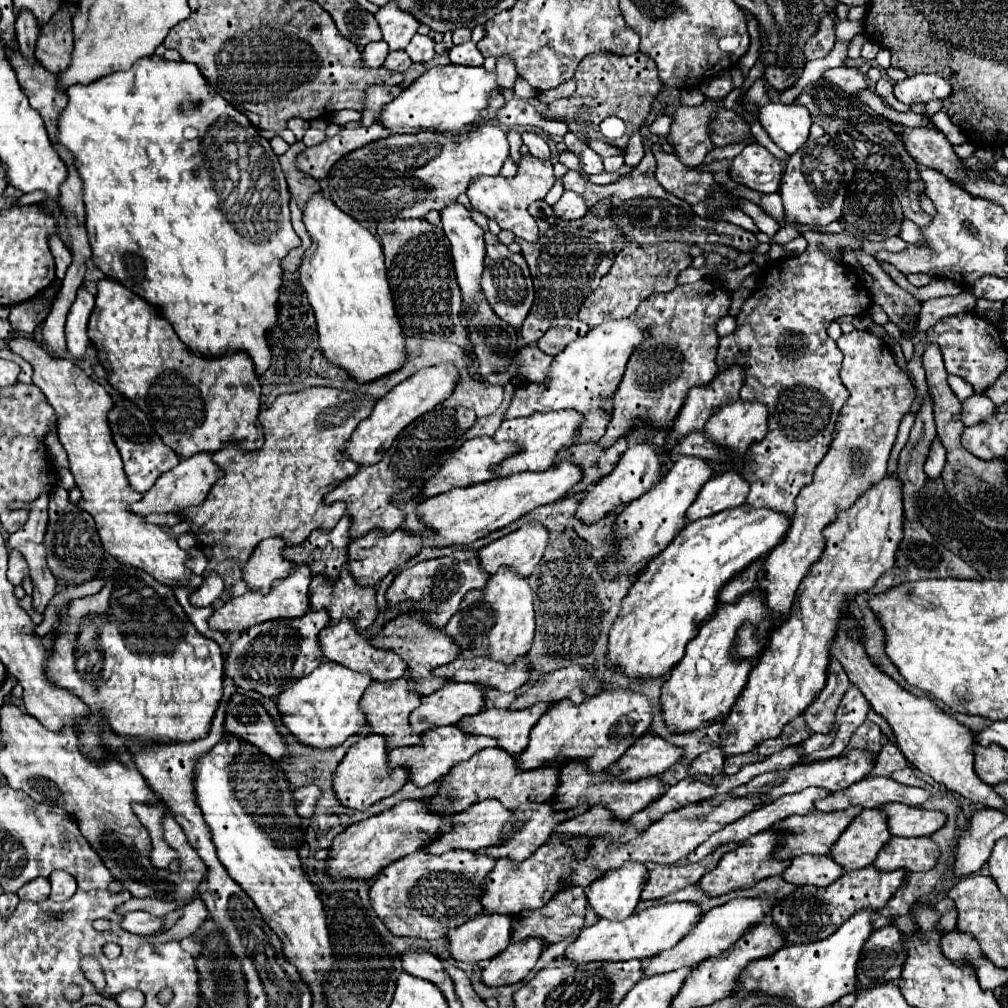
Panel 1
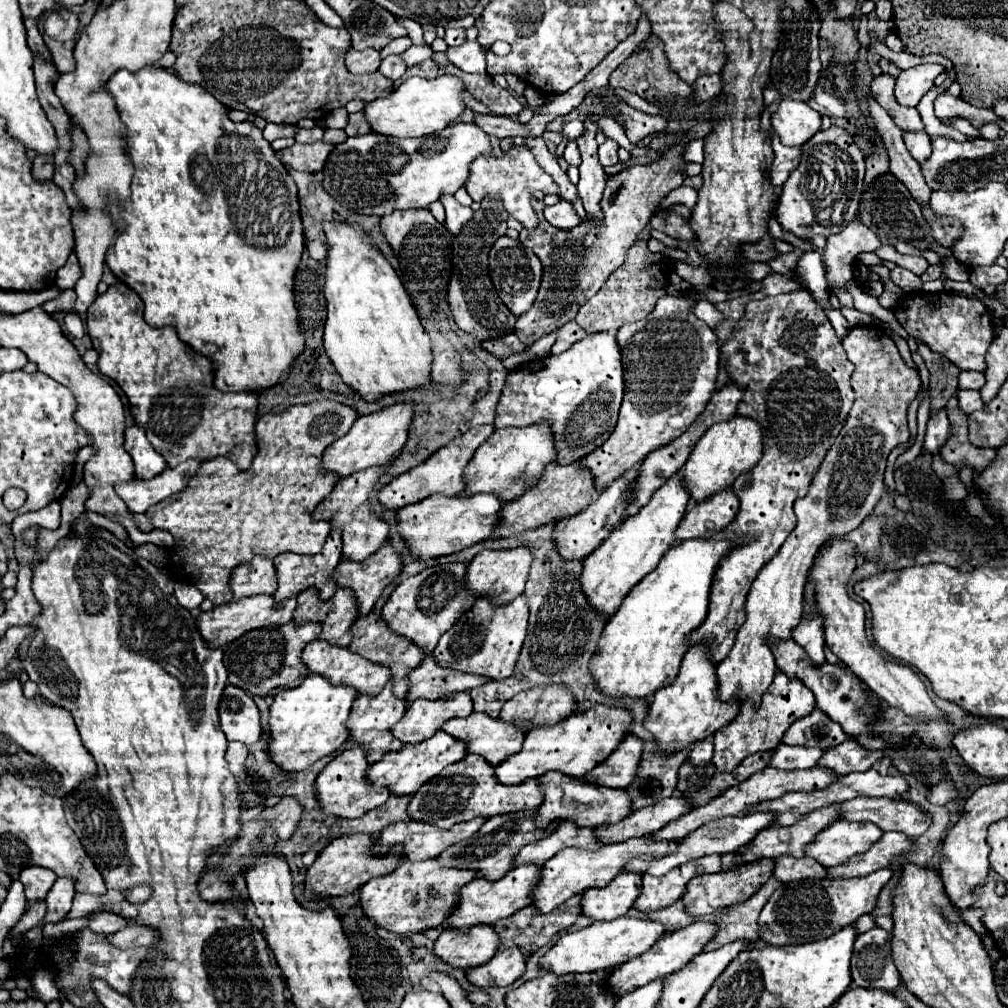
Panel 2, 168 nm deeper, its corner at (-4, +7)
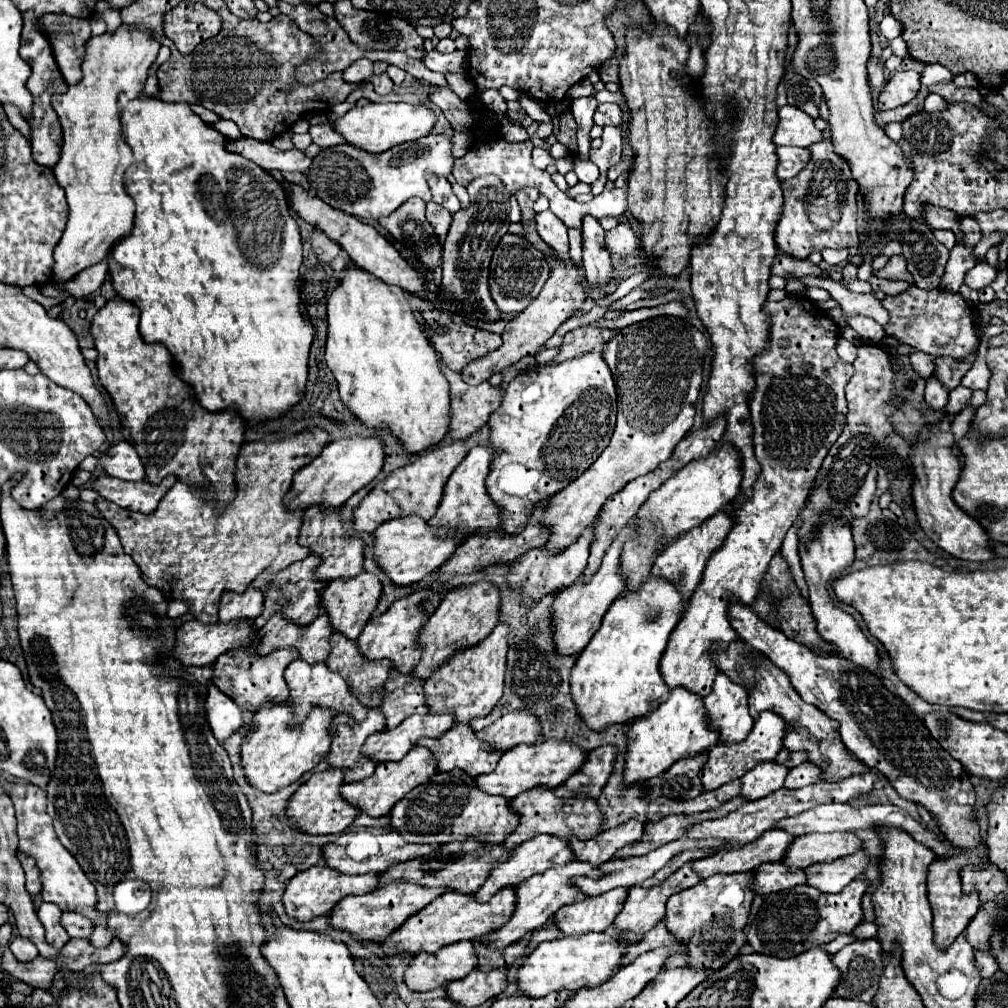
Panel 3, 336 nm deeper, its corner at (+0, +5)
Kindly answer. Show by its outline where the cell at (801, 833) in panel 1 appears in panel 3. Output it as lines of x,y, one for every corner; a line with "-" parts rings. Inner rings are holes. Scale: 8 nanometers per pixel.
769,829
759,839
739,847
739,849
721,849
711,857
693,861
693,871
699,879
707,879
717,873
747,873
763,863
781,861
787,845
793,837
781,829

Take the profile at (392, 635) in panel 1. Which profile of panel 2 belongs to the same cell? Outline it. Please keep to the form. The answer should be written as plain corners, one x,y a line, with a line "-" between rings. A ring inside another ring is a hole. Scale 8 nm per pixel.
373,611
369,615
365,615
365,617
359,617
353,623
351,631
353,631
353,641
349,645
351,651
357,651
359,655
363,655
363,657
367,657
367,659
371,659
375,663
383,663
383,665
391,667
391,673
393,673
391,681
395,683
395,695
407,697
407,693
409,693
409,671
419,667
421,661
427,657
427,653
419,645
411,643
407,637
395,633
387,625
387,621
377,617

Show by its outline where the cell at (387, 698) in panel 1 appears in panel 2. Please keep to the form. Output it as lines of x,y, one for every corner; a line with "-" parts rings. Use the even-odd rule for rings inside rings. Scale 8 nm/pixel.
389,681
379,695
371,697
371,695
359,695
353,703
353,709
351,709
351,717
347,721
347,727
351,731
351,737
355,741
361,741
361,743
367,743
369,745
369,751
371,751
371,763
375,763
379,759
381,753
389,753
389,751
399,751
405,743
401,743
399,739
393,737
391,733
391,727
403,717
403,713
407,711
409,707
409,701
407,699
399,699
393,695
393,681

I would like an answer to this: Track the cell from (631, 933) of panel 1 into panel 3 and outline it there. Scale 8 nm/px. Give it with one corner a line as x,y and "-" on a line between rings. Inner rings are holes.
587,933
579,937
561,937
539,943
539,947
525,959
517,971
517,985
525,997
537,999
551,991
579,991
581,987
597,987
613,977
621,967
625,945
617,943
611,933

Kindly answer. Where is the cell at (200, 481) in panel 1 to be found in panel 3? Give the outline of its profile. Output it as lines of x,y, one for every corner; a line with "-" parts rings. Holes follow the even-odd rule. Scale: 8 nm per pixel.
99,475
93,481
93,489
107,501
129,509
129,511
139,511
139,513
153,513
163,499
163,495
173,487
177,479
175,477
165,477
161,485
151,485
147,481
139,483
129,483
115,479
111,475

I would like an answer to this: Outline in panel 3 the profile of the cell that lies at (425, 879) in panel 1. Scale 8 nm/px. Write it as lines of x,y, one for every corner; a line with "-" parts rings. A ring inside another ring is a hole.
393,881
385,887
379,887
367,895
351,895
339,901
331,911
329,911
329,925
339,931
347,931
361,941
381,941
399,925
403,925
405,919
427,907
433,899
437,899
443,891
443,887
435,889
423,889
421,885
411,885
407,881

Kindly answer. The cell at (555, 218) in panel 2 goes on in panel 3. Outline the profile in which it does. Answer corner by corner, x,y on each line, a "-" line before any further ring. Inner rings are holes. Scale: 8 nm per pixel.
543,211
535,217
537,223
537,233
539,237
557,253
567,255
569,251
569,237
567,237
567,227
559,217
555,217
551,211

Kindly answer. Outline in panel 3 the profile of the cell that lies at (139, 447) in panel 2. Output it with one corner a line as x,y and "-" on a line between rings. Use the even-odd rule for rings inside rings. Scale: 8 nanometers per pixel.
127,441
111,445
105,457
99,457
101,467
107,475
123,481
143,481
143,463
135,453
135,447

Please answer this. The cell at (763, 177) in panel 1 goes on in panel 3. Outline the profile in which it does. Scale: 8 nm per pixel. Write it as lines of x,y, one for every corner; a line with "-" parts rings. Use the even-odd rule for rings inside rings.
779,147
777,155
779,155
777,177
781,181
795,177
799,171
803,171
807,167
807,163
811,159
811,151
801,149
801,147

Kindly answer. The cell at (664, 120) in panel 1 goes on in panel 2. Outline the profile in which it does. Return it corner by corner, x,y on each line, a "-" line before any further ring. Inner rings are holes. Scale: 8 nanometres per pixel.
611,101
615,103
615,111
611,111
611,115
621,115
625,119
625,133
629,137
629,141
637,143
641,139
645,139
647,135
651,133
657,133
657,131
665,131
667,129
667,119
657,115
645,115
629,105
625,105
623,101

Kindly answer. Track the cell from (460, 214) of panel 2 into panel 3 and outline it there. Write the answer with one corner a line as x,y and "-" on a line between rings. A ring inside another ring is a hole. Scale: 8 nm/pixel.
429,175
427,177
427,183
431,187
431,193
433,193
433,201
447,207
451,213
459,211
459,199
455,197
453,189
451,189
451,183
445,179
445,177
437,177
437,175

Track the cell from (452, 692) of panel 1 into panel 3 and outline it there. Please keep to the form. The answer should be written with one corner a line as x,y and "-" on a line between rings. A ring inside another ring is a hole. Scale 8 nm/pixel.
425,713
425,715
407,717
395,729
381,731
381,733
367,737
361,753
375,763
401,761
411,751
415,741
419,741
421,737
439,739
453,725
455,725
455,721
449,713
445,713
445,715

